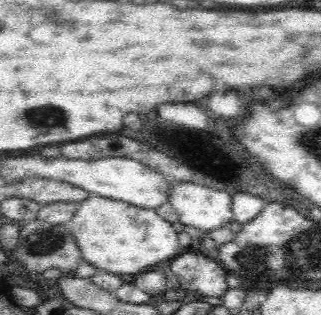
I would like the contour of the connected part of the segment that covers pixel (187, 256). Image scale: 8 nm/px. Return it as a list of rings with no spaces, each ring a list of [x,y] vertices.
[[[182,251],[170,266],[181,289],[218,298],[228,291],[227,272],[210,253],[199,255],[195,251]]]

